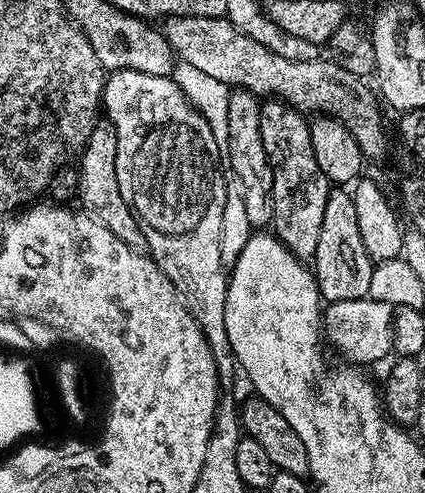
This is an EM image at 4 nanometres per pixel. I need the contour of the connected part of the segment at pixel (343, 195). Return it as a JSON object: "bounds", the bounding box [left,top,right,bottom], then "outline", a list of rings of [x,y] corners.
{"bounds":[313,189,373,304],"outline":[[[331,189],[327,192],[325,221],[321,221],[321,237],[317,237],[314,263],[313,274],[319,285],[319,294],[328,304],[362,299],[367,295],[373,264],[369,253],[365,253],[365,241],[361,241],[355,197],[350,190]]]}

